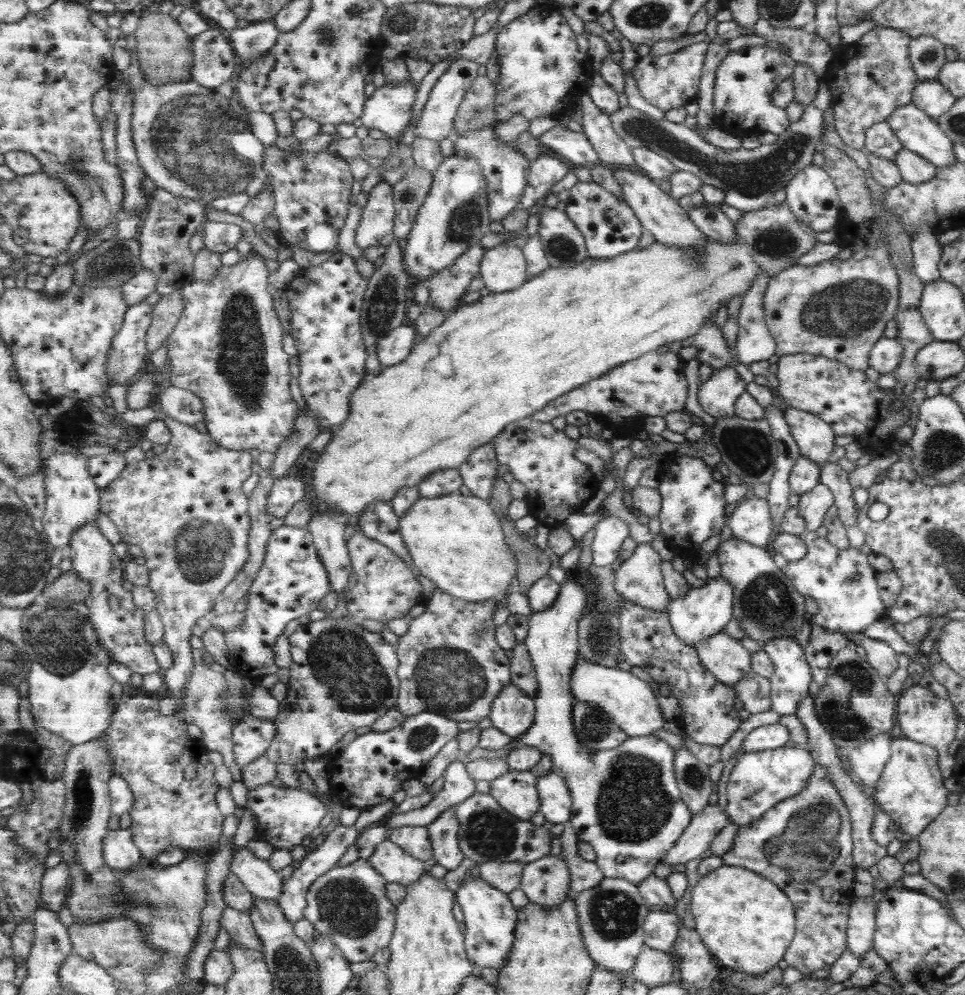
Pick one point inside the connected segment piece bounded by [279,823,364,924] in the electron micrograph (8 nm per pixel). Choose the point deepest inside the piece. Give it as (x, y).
(326, 857)

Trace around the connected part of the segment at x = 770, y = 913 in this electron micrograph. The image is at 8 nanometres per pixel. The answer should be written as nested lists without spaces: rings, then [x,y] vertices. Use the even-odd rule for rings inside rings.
[[[723,865],[700,878],[694,886],[691,910],[694,931],[700,936],[711,956],[716,956],[726,972],[736,970],[764,974],[784,958],[795,936],[795,910],[792,901],[770,880],[746,868]]]

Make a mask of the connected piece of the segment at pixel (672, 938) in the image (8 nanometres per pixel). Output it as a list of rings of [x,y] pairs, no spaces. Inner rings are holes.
[[[652,910],[646,920],[645,930],[647,947],[670,955],[681,936],[680,917],[677,912]]]

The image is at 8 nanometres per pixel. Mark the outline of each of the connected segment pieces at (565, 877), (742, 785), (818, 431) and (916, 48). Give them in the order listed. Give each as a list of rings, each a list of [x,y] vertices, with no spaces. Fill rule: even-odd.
[[[548,855],[541,860],[526,864],[521,888],[526,891],[531,902],[544,905],[546,909],[552,909],[570,897],[571,892],[573,892],[570,880],[571,871],[563,855]]]
[[[785,745],[774,750],[761,750],[741,755],[732,768],[726,784],[728,806],[725,814],[728,816],[728,822],[745,828],[748,824],[755,823],[779,802],[800,795],[800,792],[806,788],[808,780],[812,778],[814,764],[815,760],[809,750]]]
[[[790,405],[785,408],[784,417],[802,457],[808,458],[820,470],[835,461],[836,435],[828,423]]]
[[[917,36],[908,43],[908,58],[919,80],[936,79],[946,64],[944,44],[934,36]]]

